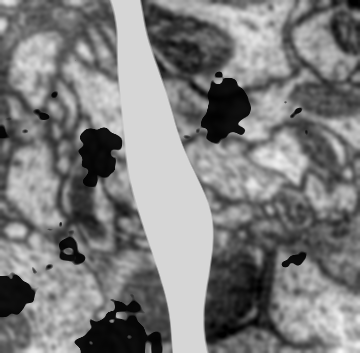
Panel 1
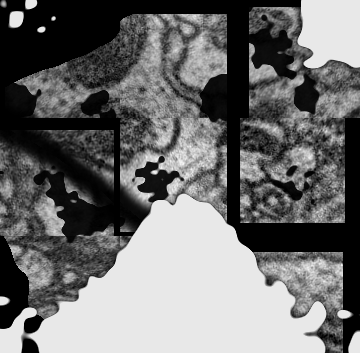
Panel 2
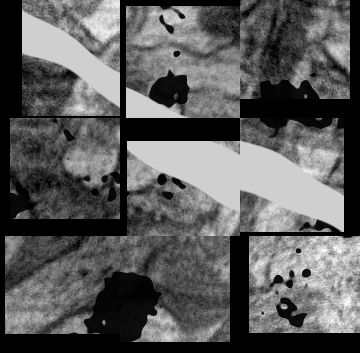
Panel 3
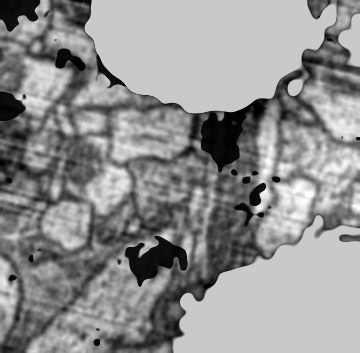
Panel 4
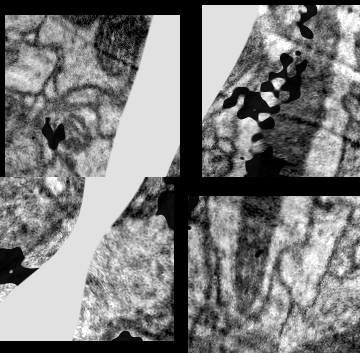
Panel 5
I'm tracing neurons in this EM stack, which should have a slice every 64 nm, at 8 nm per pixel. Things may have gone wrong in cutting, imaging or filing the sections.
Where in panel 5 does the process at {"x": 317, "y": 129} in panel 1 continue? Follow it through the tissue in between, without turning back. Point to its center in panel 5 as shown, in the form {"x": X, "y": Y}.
{"x": 80, "y": 143}

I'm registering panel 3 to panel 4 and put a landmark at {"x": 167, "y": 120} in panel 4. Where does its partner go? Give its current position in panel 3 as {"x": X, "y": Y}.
{"x": 224, "y": 62}

